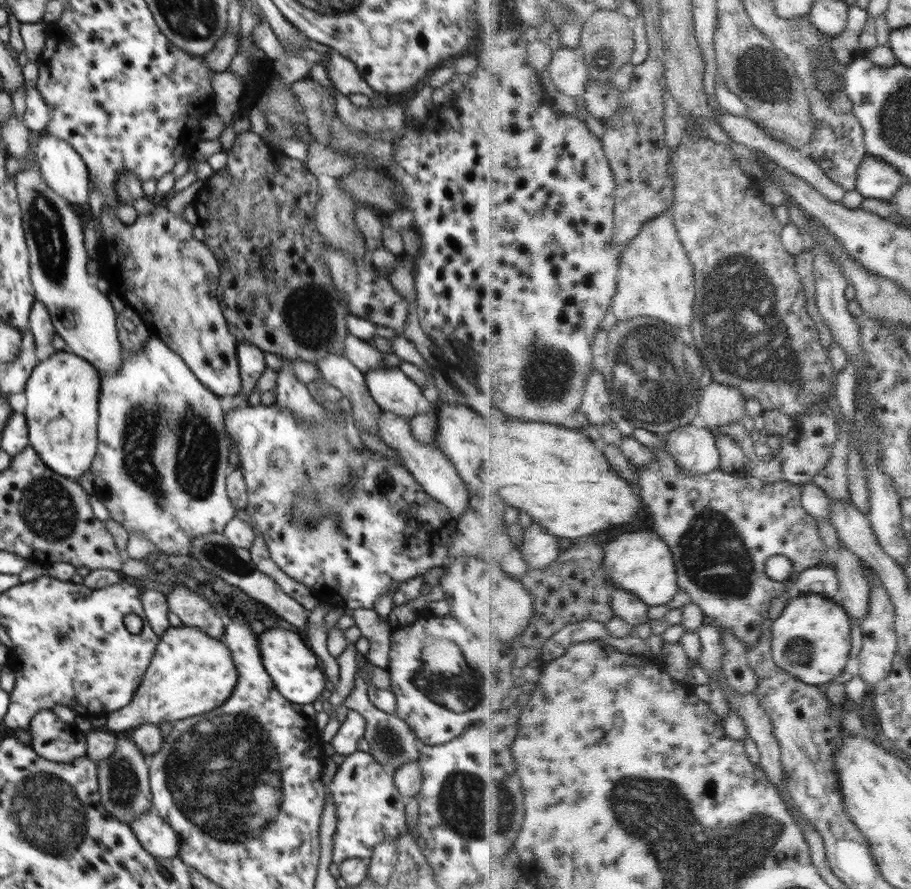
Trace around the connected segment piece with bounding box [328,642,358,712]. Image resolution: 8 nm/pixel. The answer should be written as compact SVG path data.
M348 642L347 648L336 658L339 664L340 681L337 682L335 688L332 688L332 694L328 698L333 712L335 712L335 708L338 705L343 704L346 697L348 697L351 690L355 687L358 667L356 651L355 643Z

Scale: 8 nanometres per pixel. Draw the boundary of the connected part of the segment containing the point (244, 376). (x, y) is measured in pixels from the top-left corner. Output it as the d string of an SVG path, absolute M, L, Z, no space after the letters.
M237 343L240 380L242 380L242 393L250 395L255 389L258 379L268 367L264 352L254 344Z

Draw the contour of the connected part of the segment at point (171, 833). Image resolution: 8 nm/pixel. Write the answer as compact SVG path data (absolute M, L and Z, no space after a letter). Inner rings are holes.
M154 808L138 815L131 828L140 844L157 859L179 856L180 838L168 821L162 819Z

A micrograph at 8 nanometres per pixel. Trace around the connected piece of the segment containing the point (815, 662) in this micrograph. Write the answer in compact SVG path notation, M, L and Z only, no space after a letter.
M798 594L792 597L773 624L775 660L780 667L807 681L807 684L823 685L836 680L840 674L844 674L852 656L852 621L840 598L832 599L824 594Z

